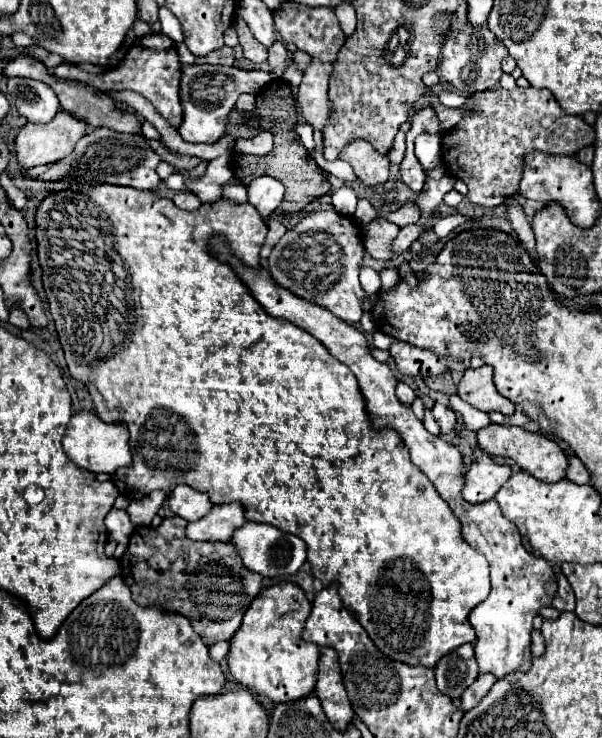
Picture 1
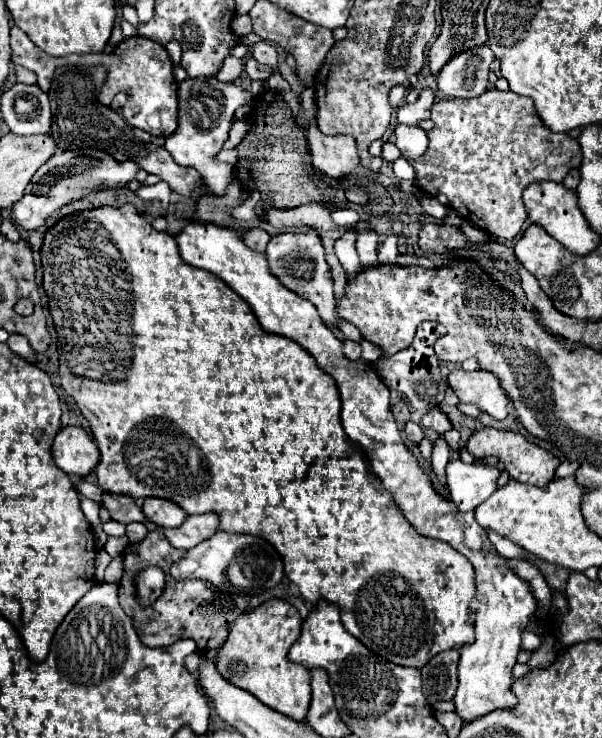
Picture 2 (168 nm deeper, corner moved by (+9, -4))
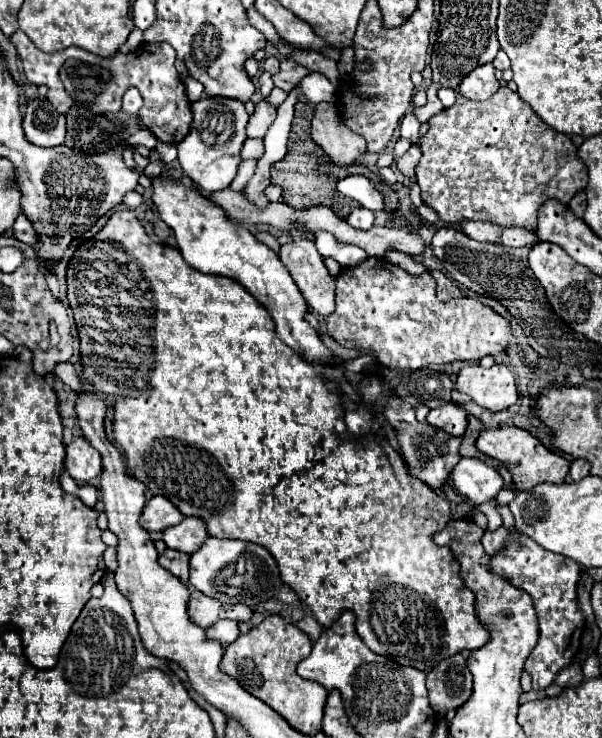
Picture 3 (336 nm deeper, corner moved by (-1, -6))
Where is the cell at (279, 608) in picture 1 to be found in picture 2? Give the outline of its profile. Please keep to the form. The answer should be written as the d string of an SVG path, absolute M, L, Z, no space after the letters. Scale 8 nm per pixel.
M280 598L266 600L258 608L242 612L230 626L230 634L216 656L216 670L268 708L288 718L304 720L310 706L310 670L288 660L288 650L298 640L300 628L302 618L290 602Z

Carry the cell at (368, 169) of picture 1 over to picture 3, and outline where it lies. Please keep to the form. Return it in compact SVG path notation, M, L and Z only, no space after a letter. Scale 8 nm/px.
M330 102L316 106L310 136L340 166L354 164L366 152L366 140L346 128L338 108Z

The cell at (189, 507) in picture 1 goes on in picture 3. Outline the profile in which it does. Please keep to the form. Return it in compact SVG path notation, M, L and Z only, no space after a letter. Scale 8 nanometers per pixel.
M152 496L140 516L140 524L144 530L164 530L166 526L174 526L182 520L184 516L178 514L178 508L174 508L166 498L162 496Z

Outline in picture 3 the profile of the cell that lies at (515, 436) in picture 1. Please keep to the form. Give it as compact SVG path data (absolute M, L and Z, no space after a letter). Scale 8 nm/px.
M502 426L502 428L492 428L492 430L482 430L476 440L476 448L480 452L500 460L512 474L518 490L530 490L538 482L554 482L554 484L566 482L570 462L564 456L558 456L558 454L550 452L548 448L544 448L540 444L540 440L536 440L530 432L526 432L522 428Z

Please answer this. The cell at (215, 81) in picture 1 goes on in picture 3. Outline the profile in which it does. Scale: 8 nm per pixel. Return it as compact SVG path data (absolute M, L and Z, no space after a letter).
M202 98L192 104L192 114L194 120L190 132L182 142L176 144L180 168L188 178L194 180L198 188L208 194L226 190L236 176L240 164L240 150L246 140L248 114L244 110L244 104L230 98Z

